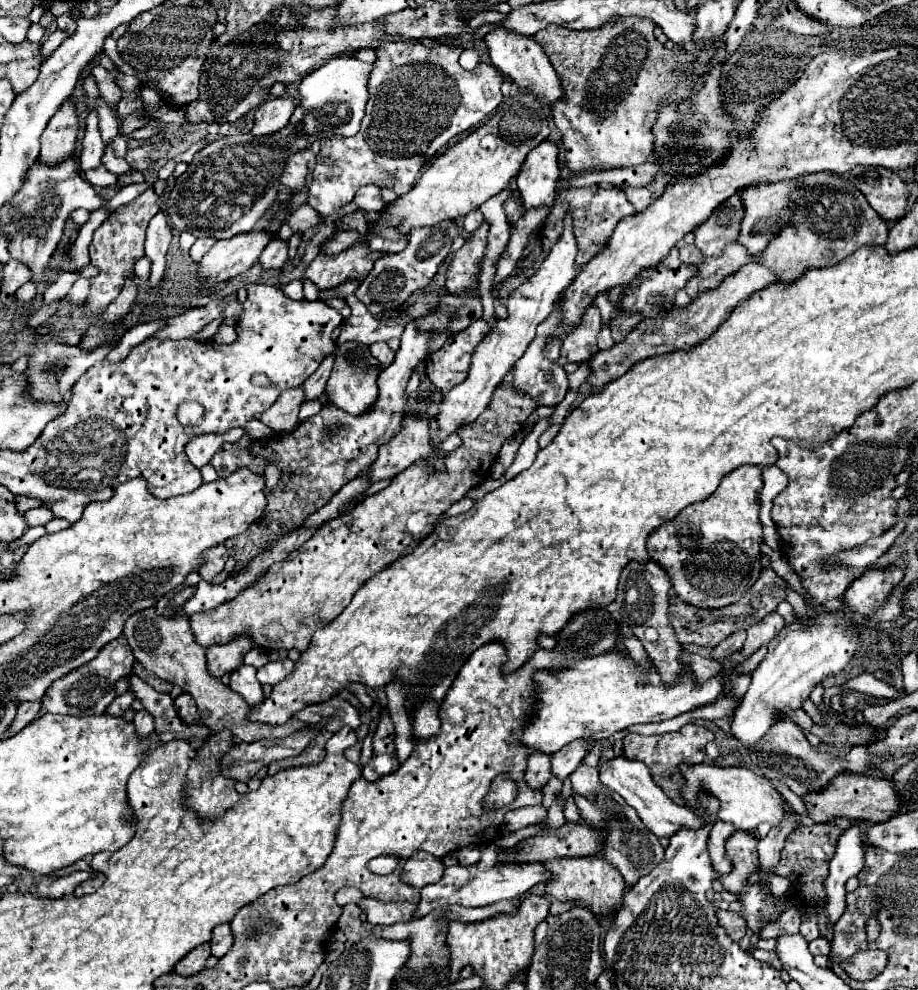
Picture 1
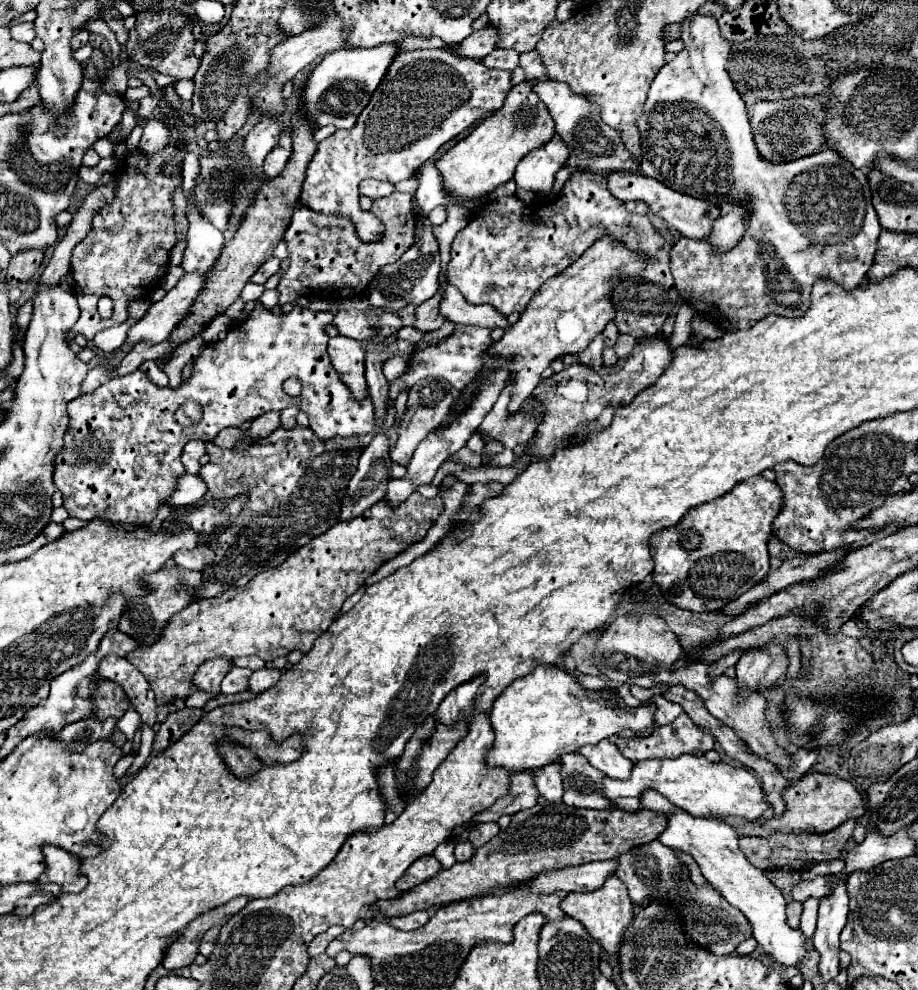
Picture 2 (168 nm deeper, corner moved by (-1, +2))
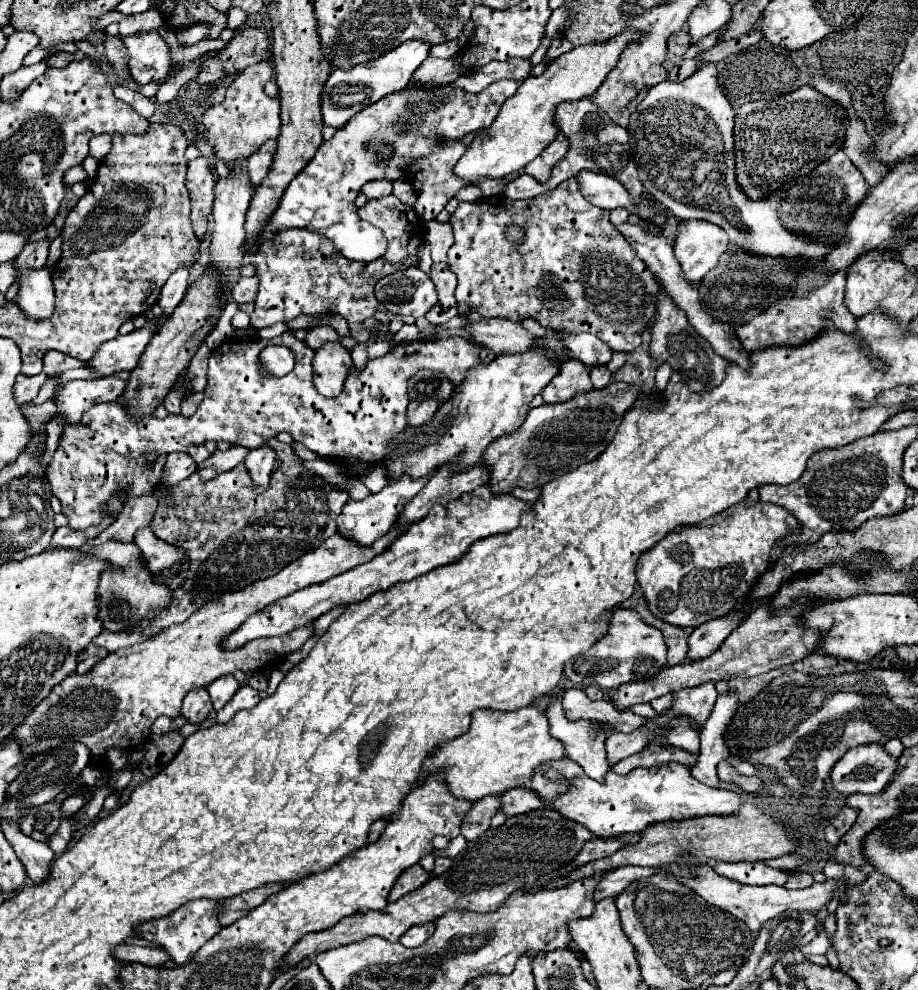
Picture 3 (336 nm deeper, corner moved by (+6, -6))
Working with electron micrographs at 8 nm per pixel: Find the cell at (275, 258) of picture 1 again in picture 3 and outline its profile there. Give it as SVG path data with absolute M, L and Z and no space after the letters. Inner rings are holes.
M251 276L251 278L241 278L241 280L237 282L237 288L233 288L231 300L237 302L237 304L253 302L255 296L257 296L257 286L259 286L259 280L257 280L255 276Z

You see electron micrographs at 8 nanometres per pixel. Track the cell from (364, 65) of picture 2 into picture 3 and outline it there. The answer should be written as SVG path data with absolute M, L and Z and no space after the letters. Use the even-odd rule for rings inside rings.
M409 40L403 42L401 46L393 48L391 52L383 54L377 60L369 60L365 64L357 64L355 68L343 72L339 68L333 70L333 74L329 76L325 90L323 90L323 120L325 126L335 126L341 128L343 124L347 124L347 120L351 120L357 112L361 112L361 108L367 108L369 104L403 90L413 72L427 60L431 50L431 44L423 42L423 40Z

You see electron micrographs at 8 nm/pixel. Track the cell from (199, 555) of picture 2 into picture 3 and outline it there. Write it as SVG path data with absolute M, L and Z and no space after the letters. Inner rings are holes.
M149 526L135 532L135 544L145 554L147 566L153 574L159 574L163 568L169 568L175 562L181 562L185 558L185 552L181 548L159 540Z

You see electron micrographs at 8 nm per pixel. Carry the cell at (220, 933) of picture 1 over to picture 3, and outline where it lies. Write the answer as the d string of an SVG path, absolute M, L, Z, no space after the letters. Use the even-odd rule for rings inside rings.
M193 900L161 920L147 920L145 924L141 924L141 928L137 928L137 936L167 950L169 958L177 966L183 966L183 964L191 962L195 952L221 930L217 918L219 918L219 902L217 900Z

